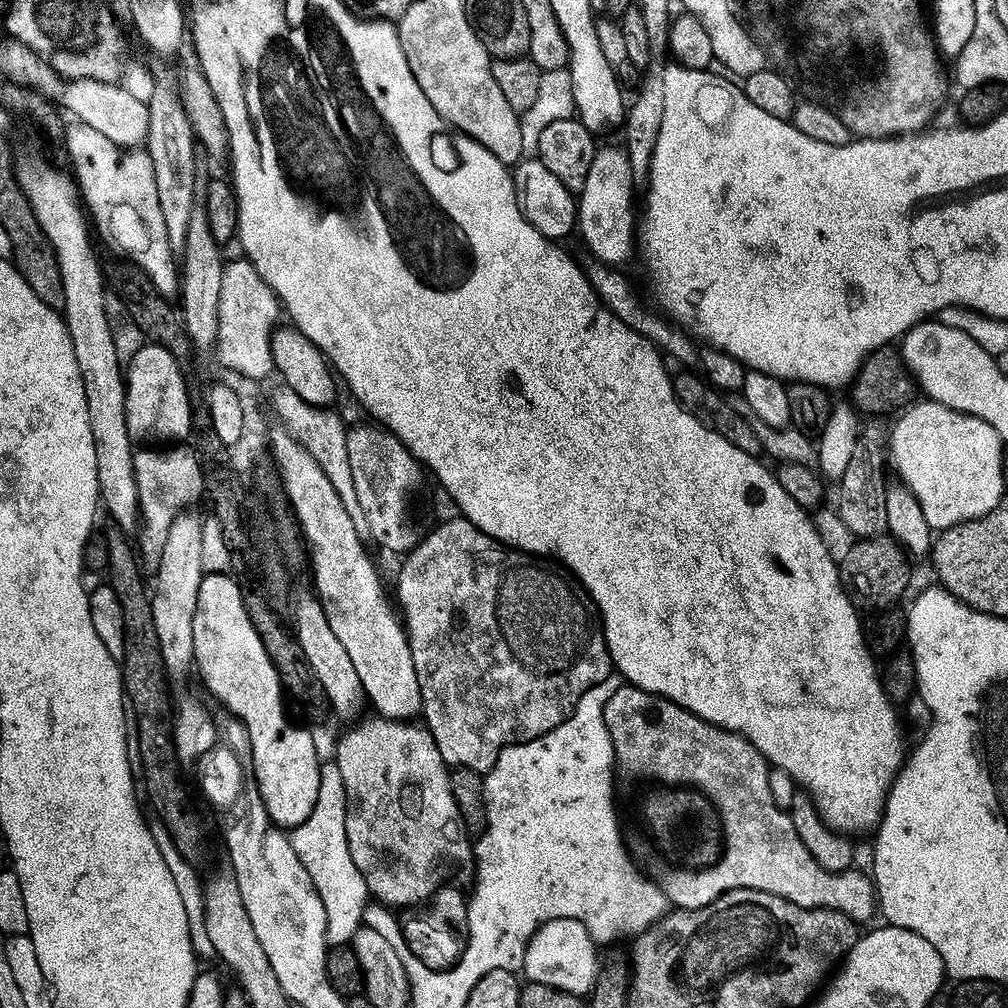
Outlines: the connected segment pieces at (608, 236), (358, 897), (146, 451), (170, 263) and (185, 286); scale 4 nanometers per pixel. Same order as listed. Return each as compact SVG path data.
M601 147L590 164L586 182L578 193L577 231L592 258L609 266L620 266L634 254L636 216L632 214L632 188L636 177L625 149Z
M334 762L321 763L320 785L314 810L310 810L310 818L306 818L306 822L291 829L290 839L294 854L298 854L326 910L326 938L329 945L347 945L362 927L364 910L370 903L370 893L358 866L354 866L354 858L350 858L346 842L346 790L342 773Z
M144 446L141 447L144 448L141 452L139 449L132 454L134 482L138 488L140 503L138 556L148 566L155 566L162 558L162 546L166 546L166 534L170 534L170 526L176 515L202 496L202 464L196 461L197 453L191 447L184 447L188 446Z
M79 122L72 124L64 132L66 150L95 229L97 226L108 243L115 243L121 255L143 270L165 298L172 297L178 290L178 268L174 266L174 253L169 246L162 209L158 204L151 158L140 148L123 153L121 147L96 129Z
M196 190L193 194L193 206L190 210L189 226L186 229L185 248L182 253L182 259L184 259L184 268L182 264L182 294L184 290L182 323L189 340L192 341L197 349L211 349L216 342L219 288L222 284L223 272L225 270L225 265L222 262L220 264L220 252L222 252L221 245L217 244L216 239L210 234L210 224L208 222L208 215L206 214L206 206L204 205L204 193L203 191Z

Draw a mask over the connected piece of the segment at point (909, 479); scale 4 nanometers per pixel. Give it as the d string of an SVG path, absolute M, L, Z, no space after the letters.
M927 398L921 401L921 404L913 403L892 428L892 464L901 476L897 477L921 504L932 530L953 528L956 524L985 516L1005 495L1006 477L1000 469L1002 441L999 434L982 418L947 408Z

